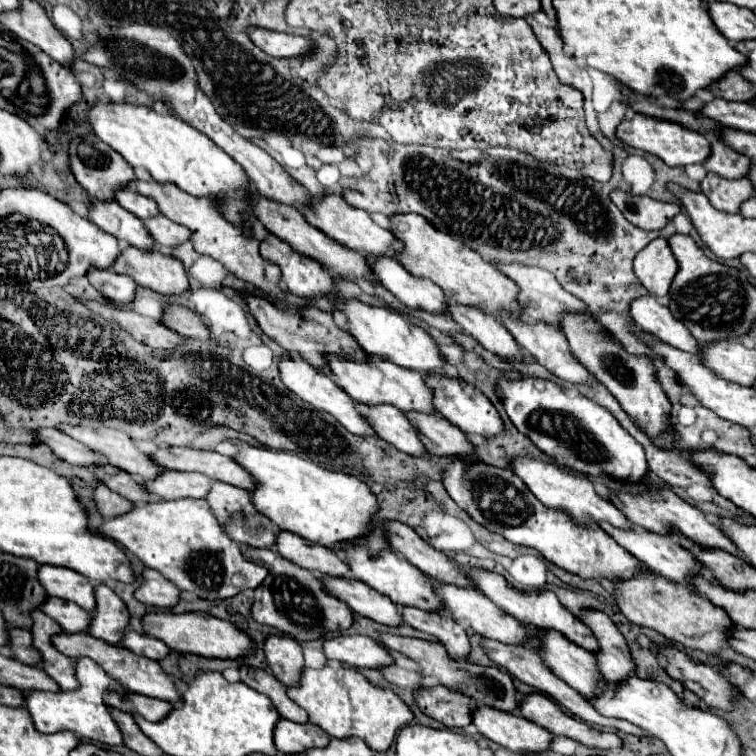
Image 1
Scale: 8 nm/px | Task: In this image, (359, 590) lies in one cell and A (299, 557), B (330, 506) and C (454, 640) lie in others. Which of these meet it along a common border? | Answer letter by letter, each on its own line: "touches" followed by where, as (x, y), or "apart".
A: touches (332, 574)
B: apart
C: touches (400, 614)

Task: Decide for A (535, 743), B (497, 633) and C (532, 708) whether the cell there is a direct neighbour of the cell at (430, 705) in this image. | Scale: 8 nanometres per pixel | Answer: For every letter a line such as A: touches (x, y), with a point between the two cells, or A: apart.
A: touches (470, 713)
B: apart
C: apart

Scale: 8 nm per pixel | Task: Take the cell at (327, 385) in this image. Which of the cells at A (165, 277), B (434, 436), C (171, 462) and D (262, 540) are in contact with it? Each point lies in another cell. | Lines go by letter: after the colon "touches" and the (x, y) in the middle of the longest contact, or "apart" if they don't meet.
A: apart
B: apart
C: apart
D: apart

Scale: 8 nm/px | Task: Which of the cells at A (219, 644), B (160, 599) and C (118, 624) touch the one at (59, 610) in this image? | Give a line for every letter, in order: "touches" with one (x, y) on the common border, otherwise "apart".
A: apart
B: apart
C: touches (89, 622)

